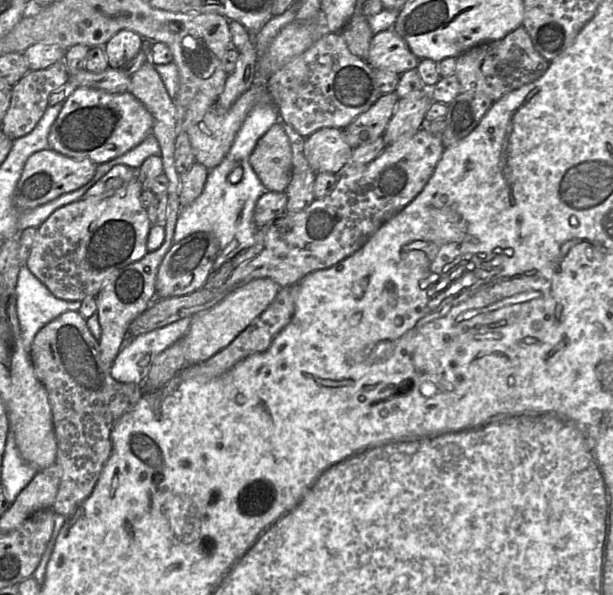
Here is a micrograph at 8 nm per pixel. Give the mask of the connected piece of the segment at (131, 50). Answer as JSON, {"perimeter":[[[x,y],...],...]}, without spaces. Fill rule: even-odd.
{"perimeter":[[[120,30],[104,45],[108,66],[119,69],[141,51],[143,38],[132,30]]]}

